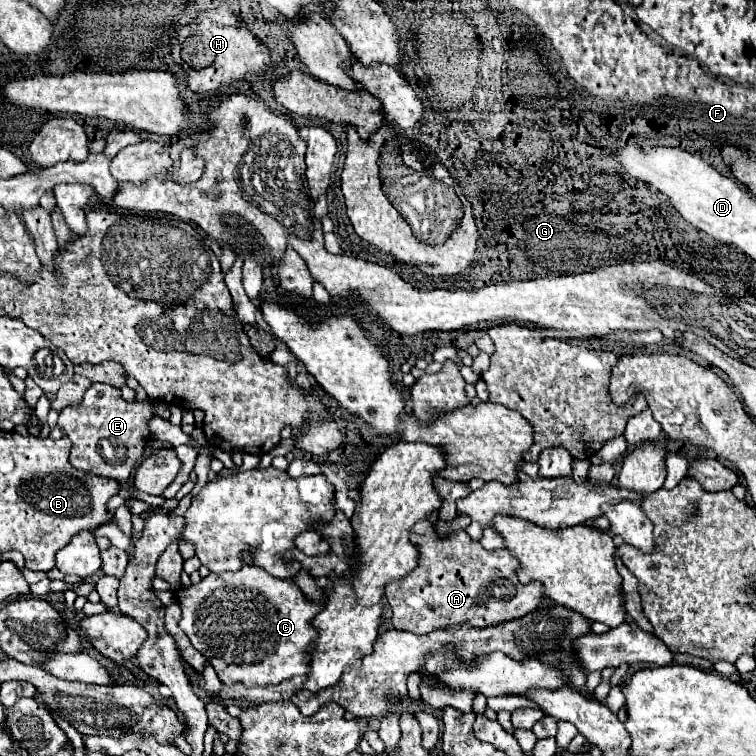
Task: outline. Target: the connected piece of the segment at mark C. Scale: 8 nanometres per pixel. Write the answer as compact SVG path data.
M246 565L236 573L210 573L196 585L184 589L180 587L180 591L174 593L174 597L182 609L180 629L188 635L194 649L198 649L206 657L206 661L216 669L218 679L224 685L242 683L248 689L266 687L278 685L288 677L308 673L306 649L316 639L310 621L322 609L322 605L312 605L312 601L304 601L294 581L276 579L256 565Z

